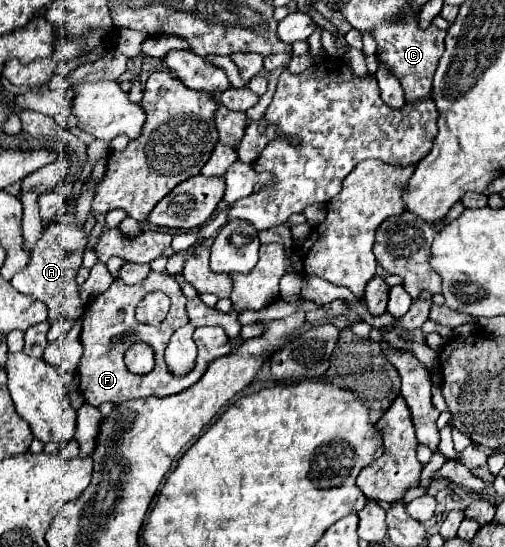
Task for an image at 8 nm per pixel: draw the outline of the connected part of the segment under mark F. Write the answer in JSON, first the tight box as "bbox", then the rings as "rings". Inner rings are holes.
{"bbox":[78,271,232,407],"rings":[[[152,271],[148,275],[148,279],[134,285],[127,285],[120,279],[115,280],[108,291],[104,291],[94,301],[90,301],[86,305],[86,313],[84,313],[84,319],[82,319],[80,339],[82,339],[82,345],[84,345],[84,355],[82,355],[80,365],[78,365],[78,377],[80,377],[78,389],[84,395],[86,403],[92,405],[92,407],[100,407],[106,401],[118,405],[118,403],[124,403],[124,401],[130,401],[130,399],[140,399],[140,397],[150,397],[150,395],[168,397],[168,395],[182,393],[184,389],[188,389],[196,381],[200,381],[200,377],[208,369],[208,363],[228,355],[232,351],[232,343],[230,343],[230,339],[228,339],[228,335],[224,333],[222,327],[196,327],[196,331],[194,331],[194,343],[198,345],[196,367],[188,375],[178,379],[178,377],[170,375],[170,371],[166,367],[164,349],[166,349],[172,333],[186,323],[188,323],[186,297],[182,295],[180,285],[176,283],[174,277],[170,277],[166,273]],[[150,291],[170,293],[170,301],[172,301],[168,317],[156,327],[139,324],[135,318],[137,303]],[[134,343],[148,343],[154,349],[156,367],[148,375],[134,375],[126,369],[124,353]]]}

